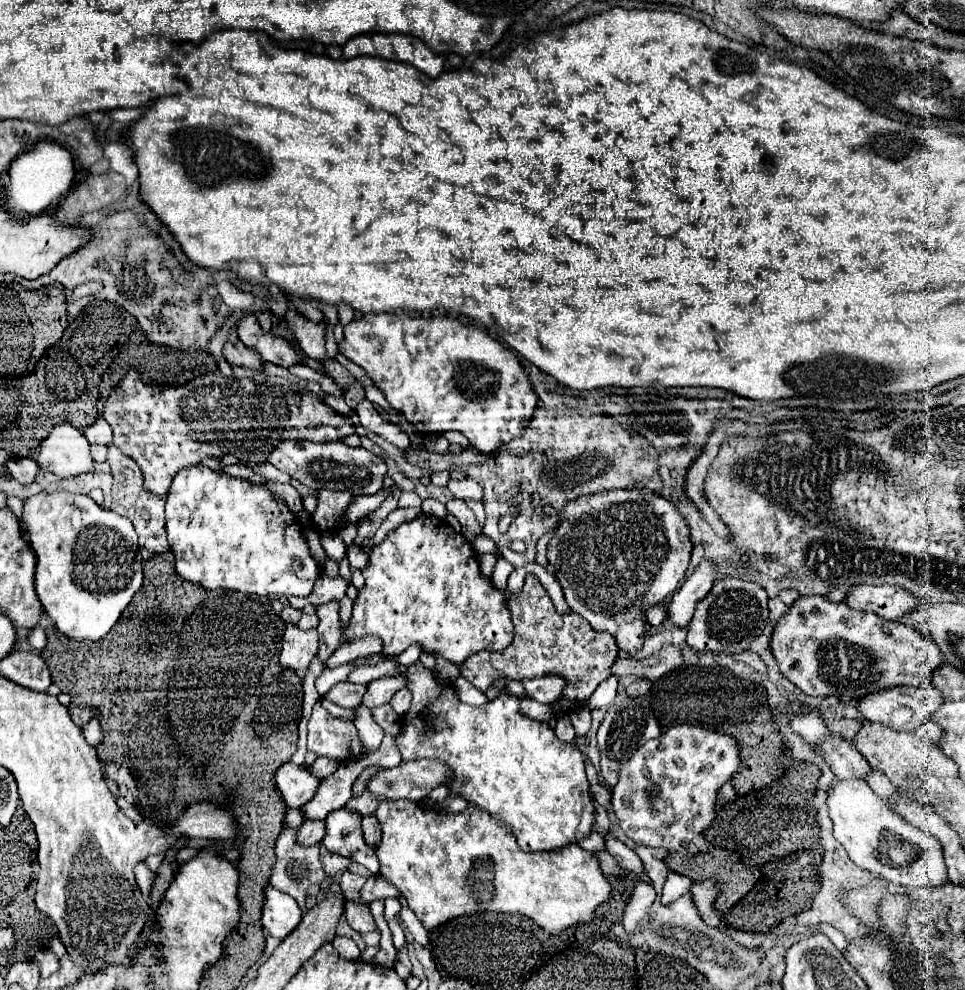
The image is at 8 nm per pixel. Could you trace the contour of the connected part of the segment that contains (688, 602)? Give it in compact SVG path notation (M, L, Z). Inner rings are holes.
M703 560L703 564L699 564L699 568L695 568L695 572L675 592L675 596L667 608L669 622L673 622L679 628L687 626L693 616L695 606L699 604L699 600L703 600L707 596L715 578L717 578L715 564L707 564L707 560Z

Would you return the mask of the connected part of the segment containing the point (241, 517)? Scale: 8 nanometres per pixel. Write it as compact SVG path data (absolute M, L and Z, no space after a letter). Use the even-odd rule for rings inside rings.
M203 464L183 468L173 478L169 488L165 520L167 540L175 556L175 570L185 580L191 580L207 590L235 590L255 596L273 594L277 598L307 598L321 574L317 560L307 548L307 540L303 540L299 518L289 510L287 502L275 498L265 484L215 472Z

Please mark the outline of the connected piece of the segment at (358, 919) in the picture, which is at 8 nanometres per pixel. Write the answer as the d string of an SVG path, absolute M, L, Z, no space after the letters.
M347 900L345 902L345 918L349 922L349 926L357 932L373 932L377 926L375 926L375 920L369 912L369 906L367 904L361 904L361 902L351 902Z

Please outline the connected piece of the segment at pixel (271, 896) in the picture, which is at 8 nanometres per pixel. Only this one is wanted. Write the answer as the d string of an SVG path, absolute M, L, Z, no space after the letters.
M267 884L261 924L269 936L285 938L301 922L301 916L303 914L299 910L297 902L291 900L291 896L287 896L285 892L279 892L277 888L271 888L271 884Z

